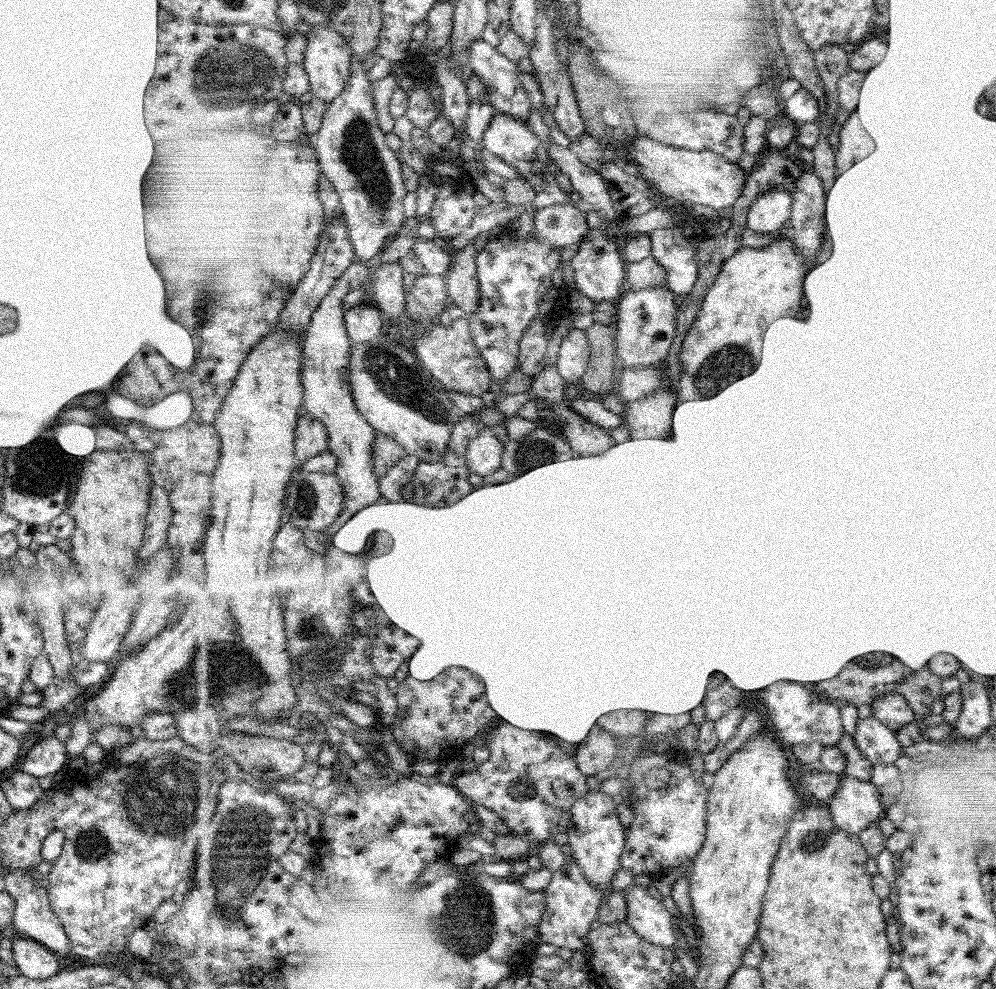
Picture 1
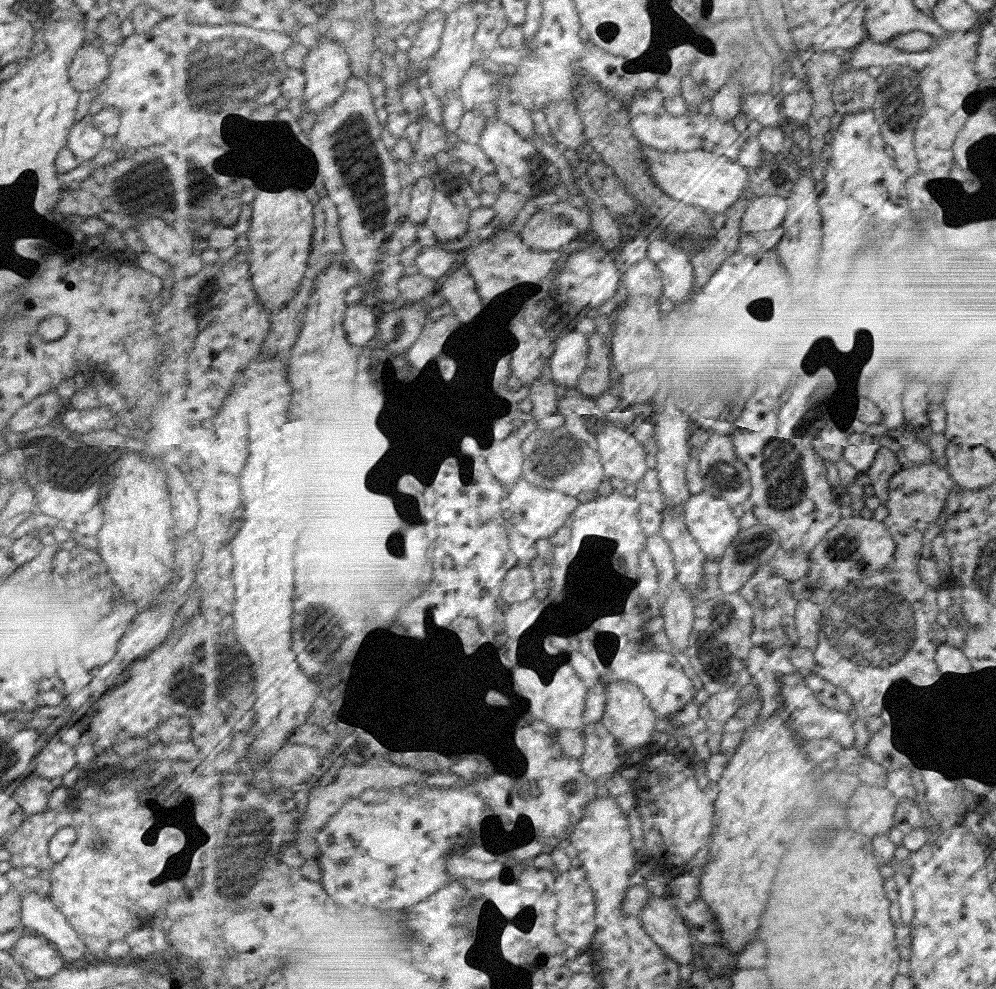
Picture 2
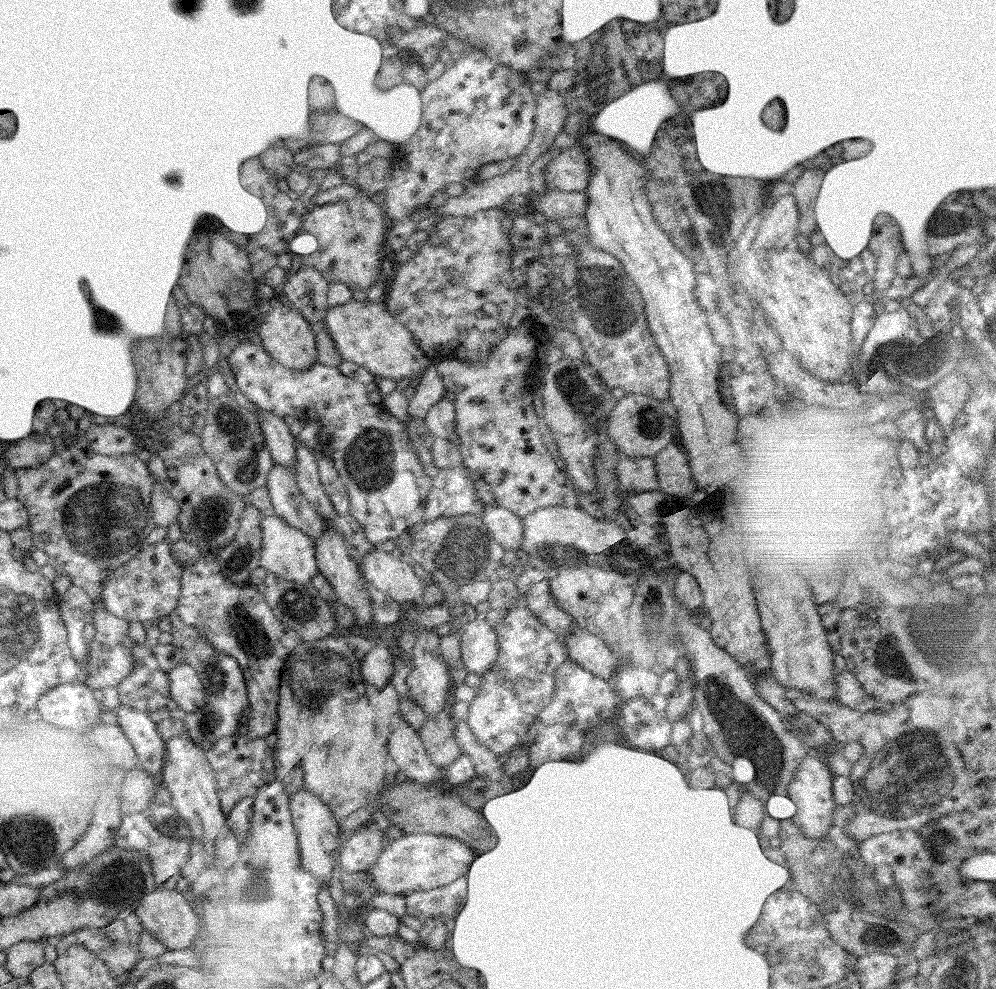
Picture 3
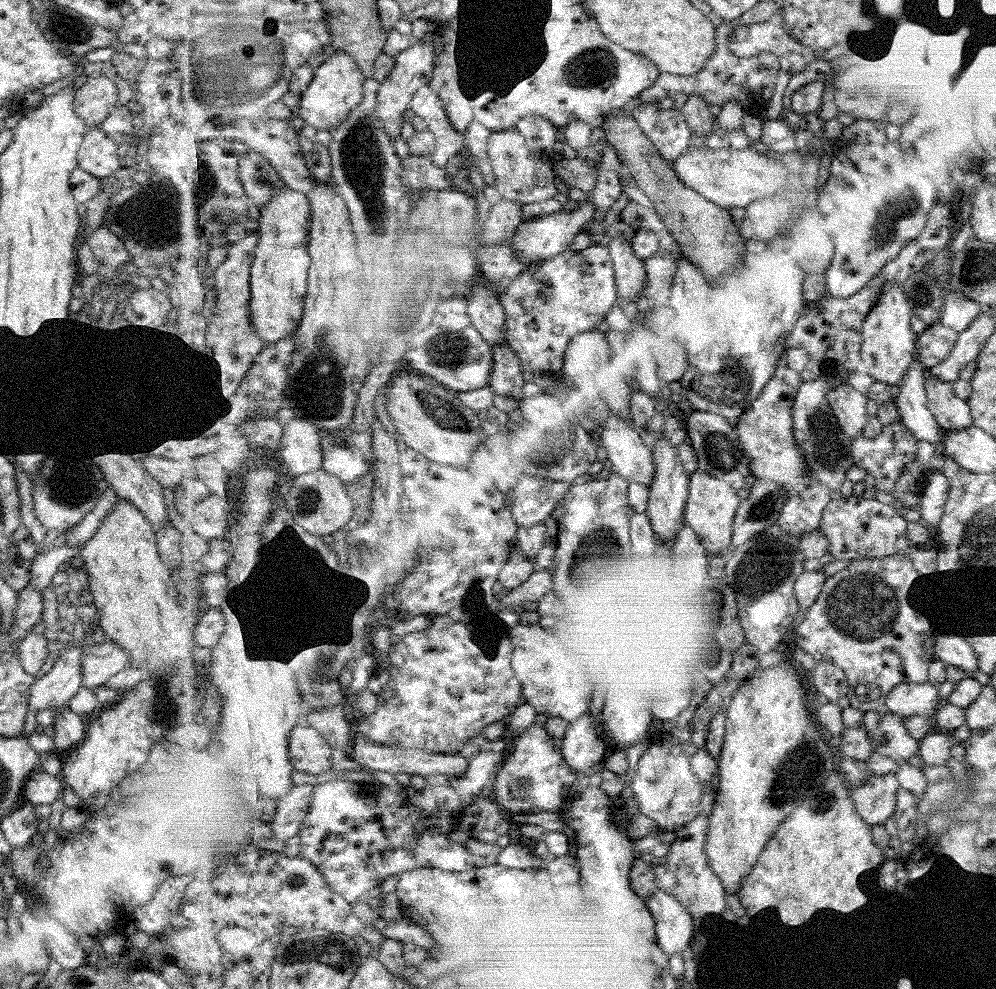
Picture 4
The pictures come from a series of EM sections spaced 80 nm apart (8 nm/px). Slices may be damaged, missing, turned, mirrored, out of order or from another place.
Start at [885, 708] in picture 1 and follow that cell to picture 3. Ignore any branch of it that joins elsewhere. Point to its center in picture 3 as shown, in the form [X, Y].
[29, 450]

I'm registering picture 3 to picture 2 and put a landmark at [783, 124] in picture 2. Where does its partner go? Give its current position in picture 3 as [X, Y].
[378, 944]

